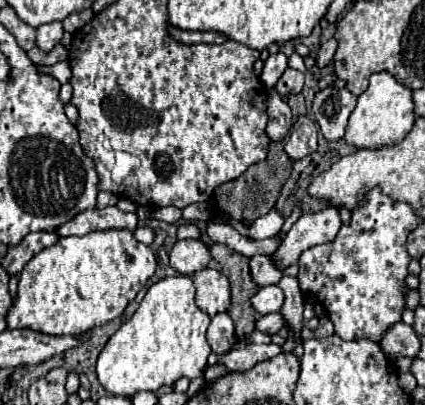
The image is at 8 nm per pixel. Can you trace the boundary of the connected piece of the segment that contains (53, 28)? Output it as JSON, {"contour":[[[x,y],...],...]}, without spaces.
{"contour":[[[52,21],[52,23],[46,23],[46,25],[40,25],[36,29],[38,37],[36,37],[36,45],[42,49],[42,51],[50,51],[52,47],[56,47],[62,39],[62,23],[60,21]]]}

